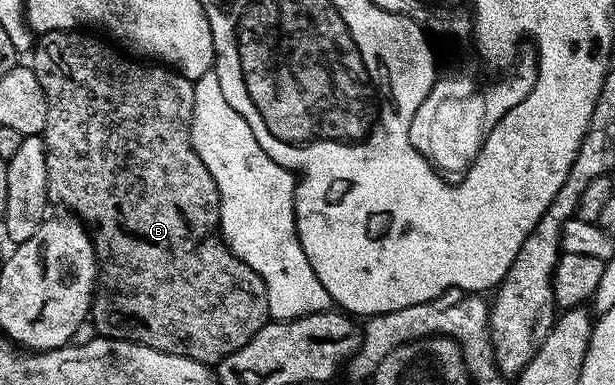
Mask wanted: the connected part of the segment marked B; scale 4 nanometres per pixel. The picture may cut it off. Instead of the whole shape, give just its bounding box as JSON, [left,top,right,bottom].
[32,30,271,365]

